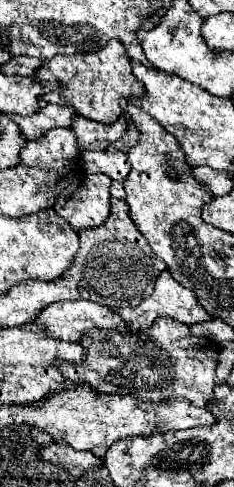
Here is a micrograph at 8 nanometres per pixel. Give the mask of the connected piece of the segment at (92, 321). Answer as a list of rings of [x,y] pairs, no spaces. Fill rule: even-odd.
[[[89,301],[51,303],[49,307],[43,307],[31,323],[41,325],[49,337],[63,341],[77,341],[91,327],[113,327],[125,333],[129,331],[117,313],[113,313],[109,307],[101,307]]]

